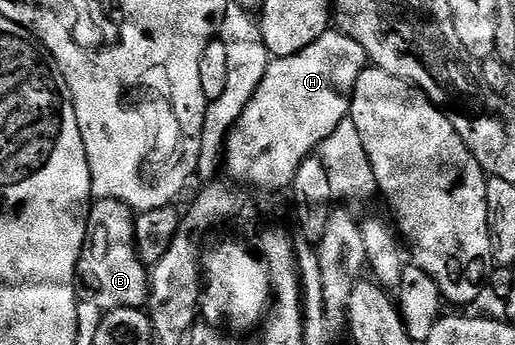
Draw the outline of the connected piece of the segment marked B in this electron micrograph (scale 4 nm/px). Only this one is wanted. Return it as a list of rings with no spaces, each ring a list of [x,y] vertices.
[[[95,200],[87,215],[87,237],[83,243],[83,254],[79,257],[78,283],[86,295],[97,306],[105,310],[112,308],[143,308],[149,291],[149,268],[141,262],[135,249],[135,216],[129,206],[119,200]]]

